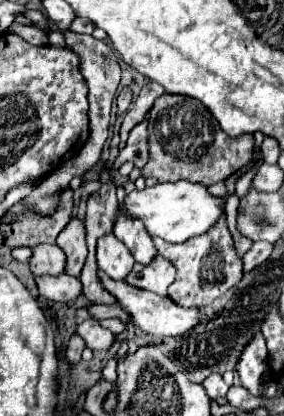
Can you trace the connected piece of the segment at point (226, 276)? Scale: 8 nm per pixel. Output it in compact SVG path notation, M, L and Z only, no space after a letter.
M224 218L206 234L190 238L190 242L170 244L160 238L152 238L152 240L158 254L168 258L178 270L176 280L174 284L170 284L170 294L168 294L170 298L174 298L178 306L184 306L184 308L206 306L214 302L222 292L228 292L232 286L236 286L242 280L242 260L236 256L232 236L226 228Z

